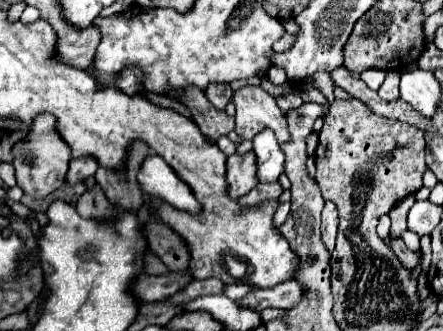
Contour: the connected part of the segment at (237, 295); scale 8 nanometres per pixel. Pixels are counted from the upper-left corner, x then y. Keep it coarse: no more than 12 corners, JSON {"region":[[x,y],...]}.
{"region":[[242,282],[224,286],[230,300],[244,298],[252,286]]}

